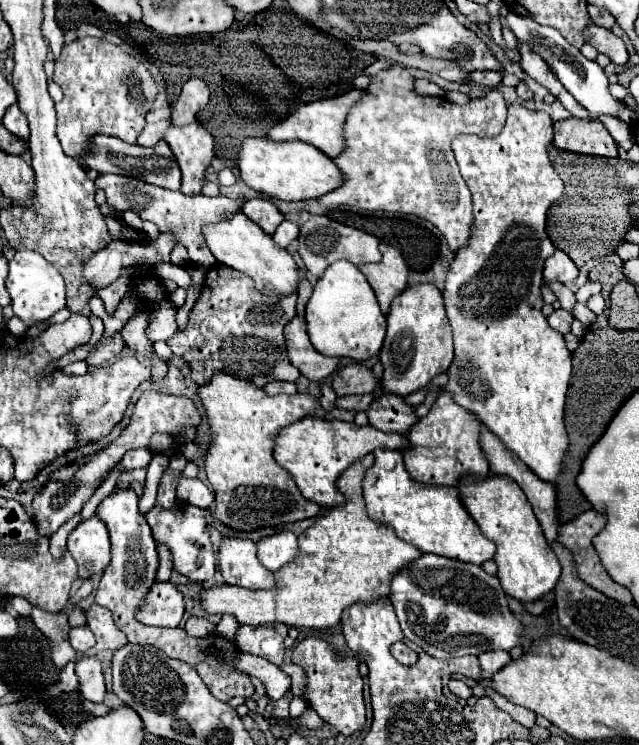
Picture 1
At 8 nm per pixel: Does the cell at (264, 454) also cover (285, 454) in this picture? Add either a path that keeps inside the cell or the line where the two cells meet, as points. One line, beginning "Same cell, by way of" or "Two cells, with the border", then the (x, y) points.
Two cells, with the border (286, 427), (276, 438), (274, 458), (282, 465), (282, 468), (290, 472), (295, 480)

